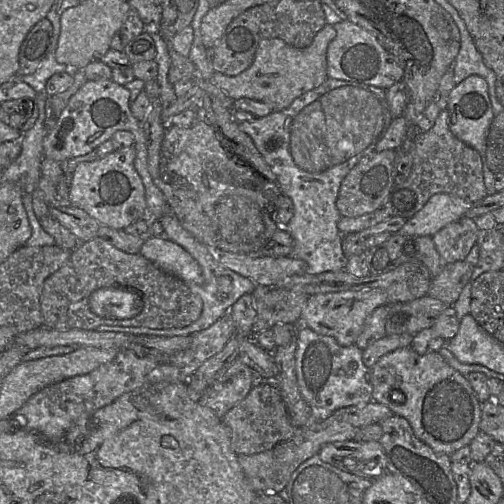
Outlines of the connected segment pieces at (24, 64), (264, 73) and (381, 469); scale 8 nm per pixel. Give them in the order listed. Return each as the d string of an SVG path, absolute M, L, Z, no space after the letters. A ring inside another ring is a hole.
M45 17L37 22L26 35L19 51L18 76L33 74L49 51L52 24Z
M326 24L306 48L295 48L279 38L260 41L250 67L236 76L215 72L212 81L229 98L249 98L268 104L273 112L287 108L297 97L320 86L327 78L327 50L335 38L333 25Z
M346 440L324 444L318 452L321 460L356 476L375 480L386 471L386 455L379 441Z

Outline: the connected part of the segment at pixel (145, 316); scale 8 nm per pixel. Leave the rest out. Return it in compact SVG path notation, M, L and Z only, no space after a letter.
M94 237L80 242L68 261L44 281L40 307L42 326L47 328L96 330L101 325L109 325L170 329L195 322L201 315L203 303L182 280L162 271L140 253L126 253L108 241Z

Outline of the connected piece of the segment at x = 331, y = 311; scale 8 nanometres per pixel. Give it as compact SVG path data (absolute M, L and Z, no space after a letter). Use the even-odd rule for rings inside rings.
M379 288L313 294L303 307L300 322L317 334L330 336L346 347L355 344L365 319L375 309L386 304L387 294Z

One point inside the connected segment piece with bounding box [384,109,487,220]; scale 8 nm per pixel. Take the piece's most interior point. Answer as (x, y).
(441, 163)

